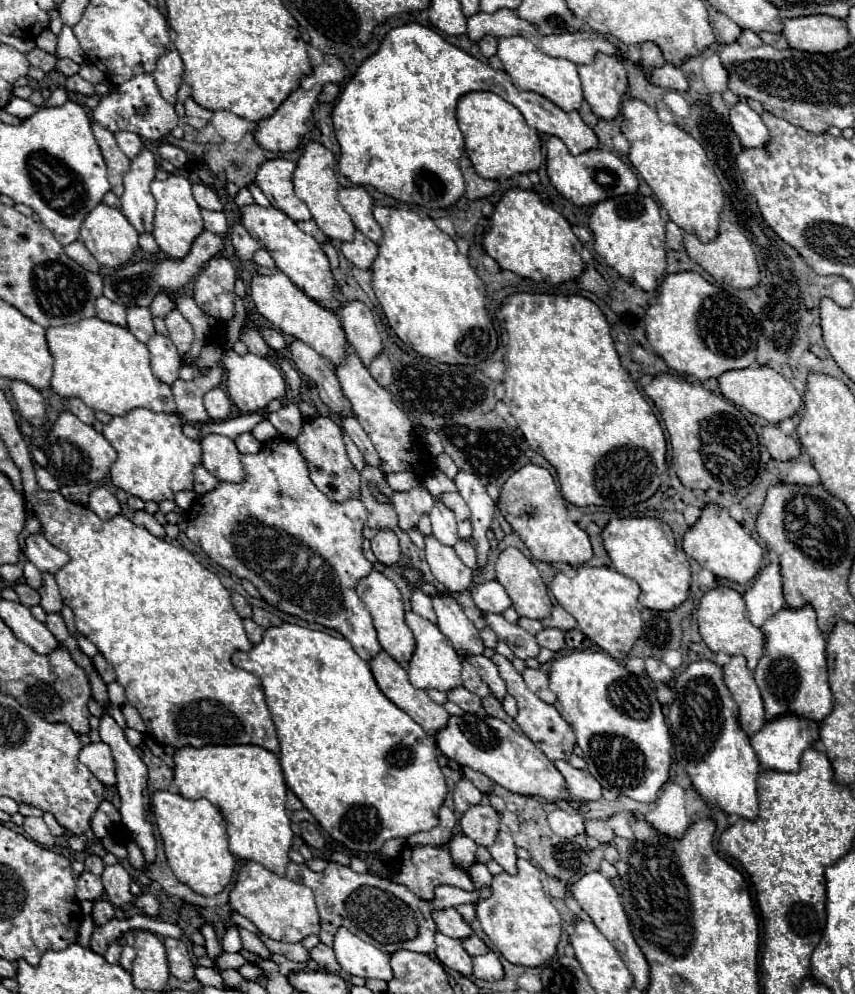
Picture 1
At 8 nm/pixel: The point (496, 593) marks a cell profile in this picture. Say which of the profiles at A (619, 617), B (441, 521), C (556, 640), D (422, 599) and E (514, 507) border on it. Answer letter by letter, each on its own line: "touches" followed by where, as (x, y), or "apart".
A: apart
B: apart
C: apart
D: apart
E: apart

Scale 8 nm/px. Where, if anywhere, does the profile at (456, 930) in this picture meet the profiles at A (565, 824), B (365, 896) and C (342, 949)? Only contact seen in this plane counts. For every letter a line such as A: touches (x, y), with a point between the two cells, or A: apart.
A: apart
B: touches (439, 910)
C: apart

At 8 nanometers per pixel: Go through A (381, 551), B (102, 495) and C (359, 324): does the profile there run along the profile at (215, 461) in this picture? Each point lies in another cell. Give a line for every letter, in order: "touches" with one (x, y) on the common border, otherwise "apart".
A: apart
B: apart
C: apart

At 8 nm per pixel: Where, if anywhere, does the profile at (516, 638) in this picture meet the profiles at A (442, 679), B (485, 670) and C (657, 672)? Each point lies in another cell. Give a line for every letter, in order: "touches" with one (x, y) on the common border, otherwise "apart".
A: apart
B: apart
C: apart

